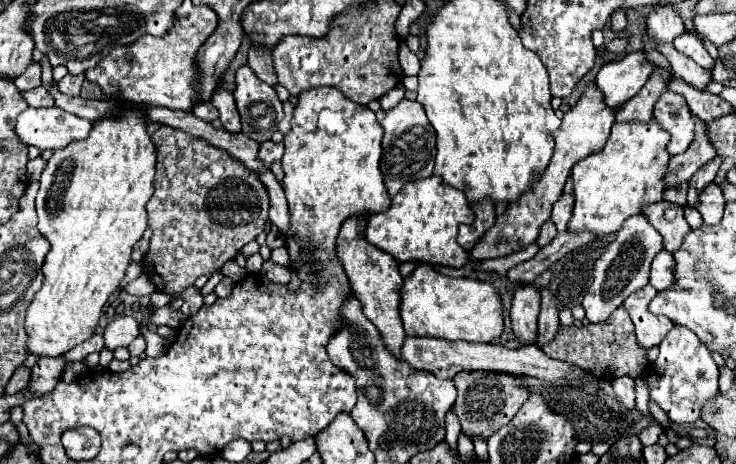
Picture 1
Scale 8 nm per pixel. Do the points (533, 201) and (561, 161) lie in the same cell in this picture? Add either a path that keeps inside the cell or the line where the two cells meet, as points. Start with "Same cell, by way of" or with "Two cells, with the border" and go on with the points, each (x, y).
Same cell, by way of (544, 180)

